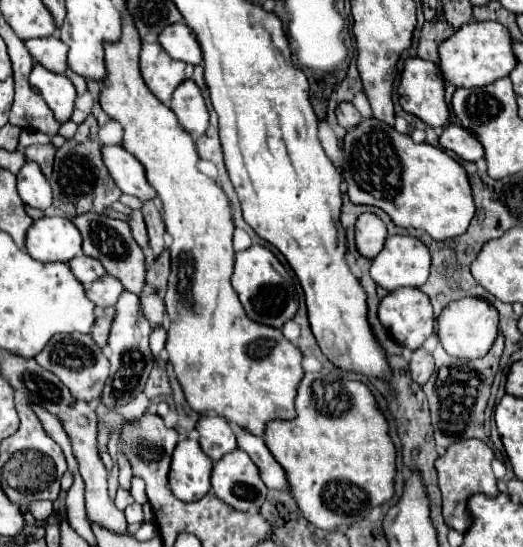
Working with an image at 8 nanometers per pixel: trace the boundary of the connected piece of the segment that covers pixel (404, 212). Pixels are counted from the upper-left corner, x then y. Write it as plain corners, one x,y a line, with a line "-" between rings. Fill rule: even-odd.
364,119
344,137
344,181
356,205
372,205
390,215
398,227
424,229
442,241
462,235
474,217
474,201
464,167
448,153
428,143
414,143
380,119

